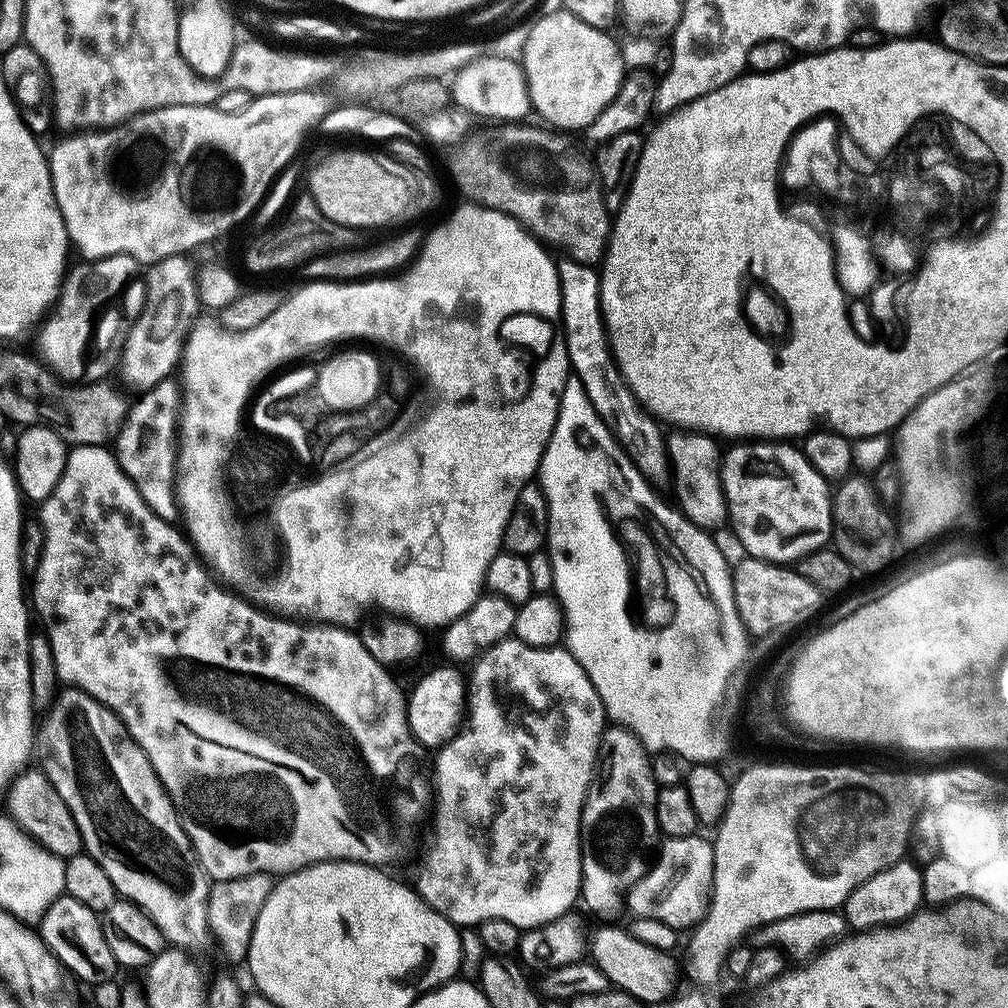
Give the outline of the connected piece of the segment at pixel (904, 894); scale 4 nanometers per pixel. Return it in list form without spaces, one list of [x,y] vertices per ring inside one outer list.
[[[905,858],[874,874],[874,878],[866,878],[866,882],[862,882],[862,886],[855,888],[846,898],[842,905],[842,915],[849,929],[866,932],[873,928],[899,924],[909,916],[915,916],[923,904],[922,871],[911,859]]]

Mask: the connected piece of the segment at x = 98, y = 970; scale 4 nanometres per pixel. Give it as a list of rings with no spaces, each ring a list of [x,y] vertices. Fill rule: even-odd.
[[[67,894],[57,898],[50,910],[46,910],[44,917],[39,920],[38,935],[77,981],[95,986],[107,980],[117,979],[118,965],[114,950],[110,950],[106,942],[101,917],[94,910],[90,910],[90,906],[82,906],[78,898],[70,898]]]

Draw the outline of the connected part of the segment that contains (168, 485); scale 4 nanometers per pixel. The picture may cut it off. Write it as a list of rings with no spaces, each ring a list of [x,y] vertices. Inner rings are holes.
[[[169,378],[147,389],[141,396],[144,397],[136,405],[133,403],[129,407],[128,415],[125,416],[124,424],[114,441],[114,455],[120,469],[138,490],[146,506],[150,506],[150,510],[154,510],[158,518],[172,522],[178,516],[174,471],[178,448],[178,411],[182,403],[182,394],[177,381]]]

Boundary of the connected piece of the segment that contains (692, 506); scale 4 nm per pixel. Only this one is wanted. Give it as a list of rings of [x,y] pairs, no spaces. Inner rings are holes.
[[[672,434],[668,436],[666,445],[670,461],[670,484],[676,487],[676,500],[679,511],[699,528],[725,527],[728,520],[728,504],[724,500],[724,484],[720,481],[720,465],[722,448],[719,448],[713,437],[703,434]]]

